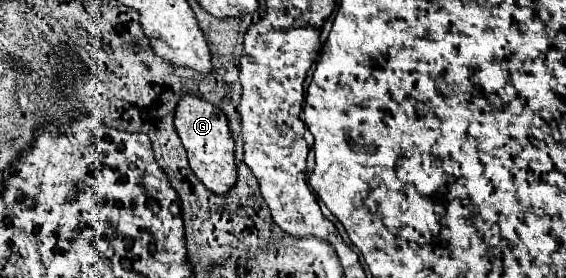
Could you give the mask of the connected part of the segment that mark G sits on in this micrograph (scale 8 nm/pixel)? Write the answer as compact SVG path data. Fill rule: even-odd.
M185 92L181 94L179 104L175 108L175 128L187 150L189 166L197 174L197 178L209 190L215 190L215 194L229 192L237 180L237 172L235 172L235 160L233 160L235 142L231 138L225 114L219 108L215 108L209 100Z

